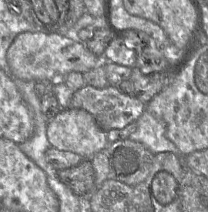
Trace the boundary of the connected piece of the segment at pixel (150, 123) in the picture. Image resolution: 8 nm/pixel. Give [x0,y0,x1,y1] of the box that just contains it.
[129,111,180,155]

